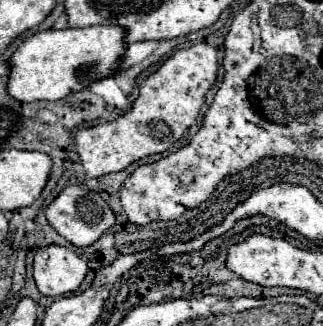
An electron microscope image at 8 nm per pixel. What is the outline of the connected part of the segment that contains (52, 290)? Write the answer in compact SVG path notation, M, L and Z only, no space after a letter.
M50 245L36 251L34 281L42 295L58 297L76 291L88 271L86 261L68 247Z

